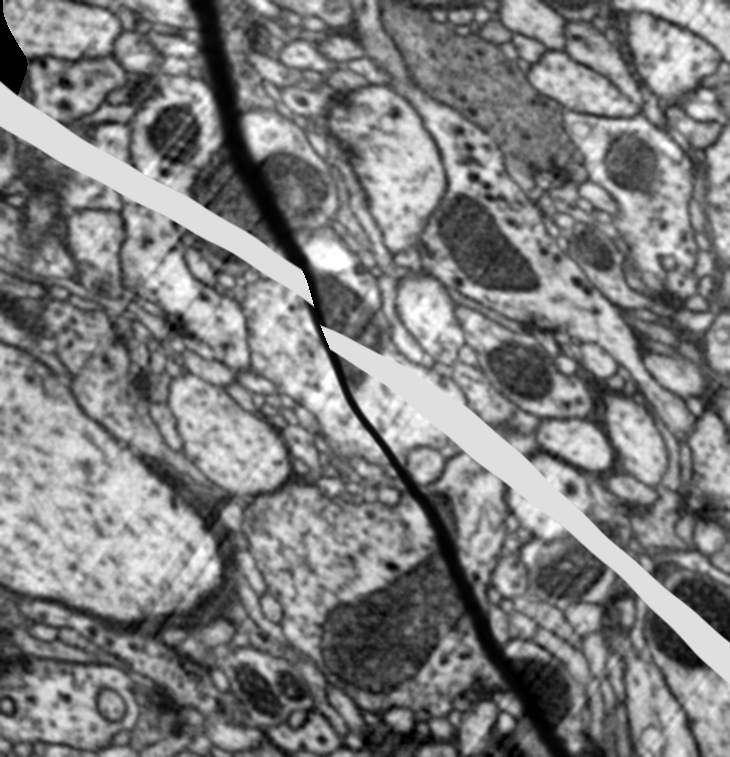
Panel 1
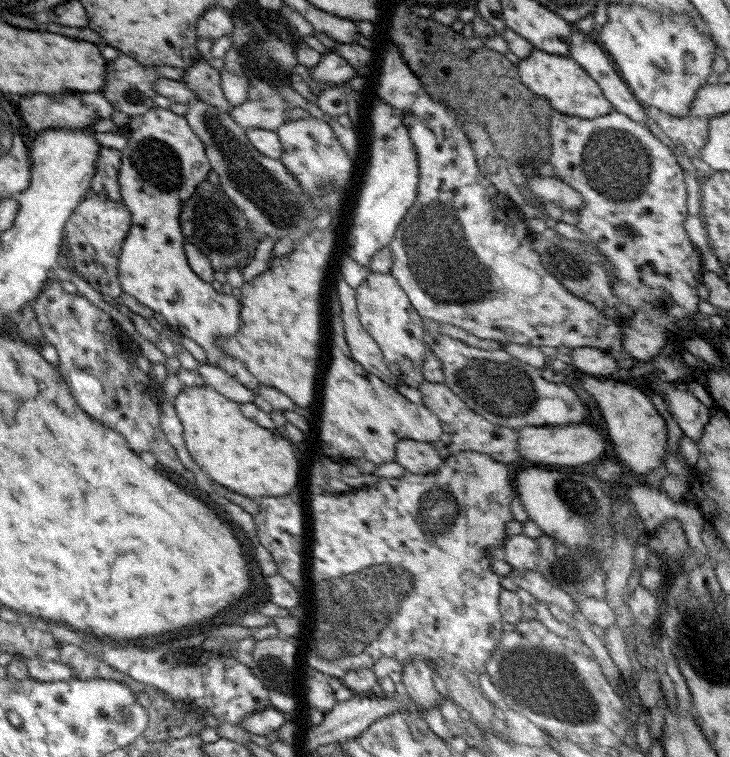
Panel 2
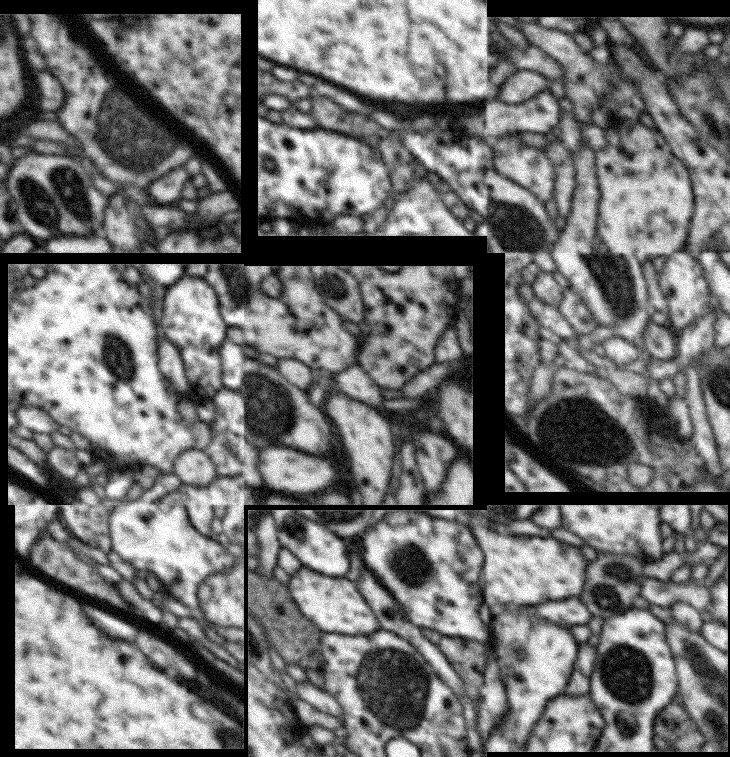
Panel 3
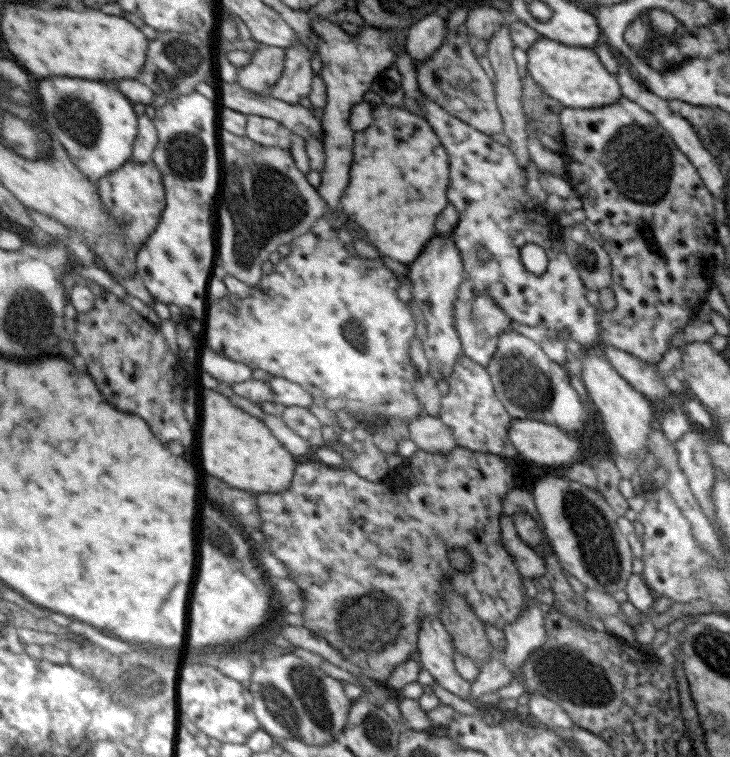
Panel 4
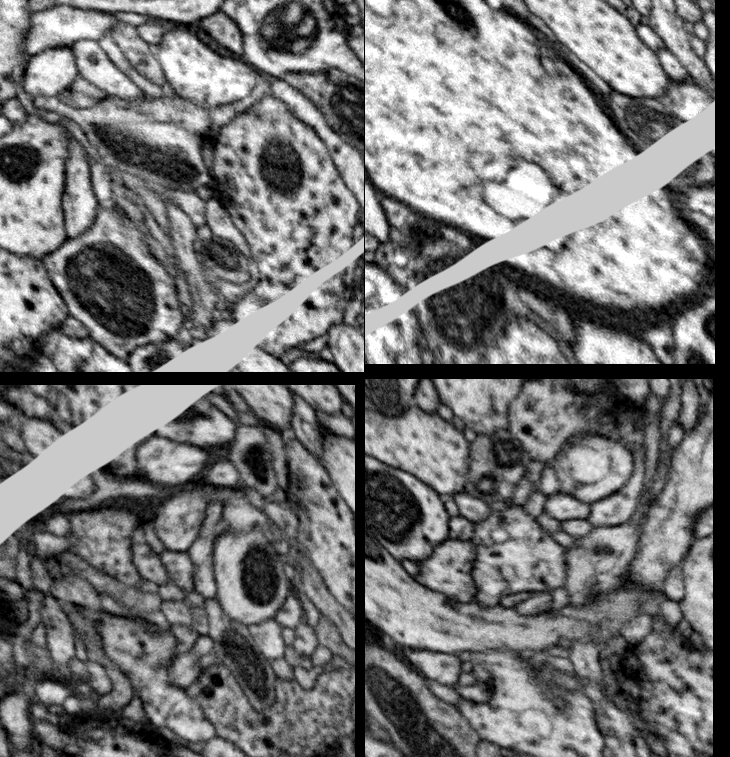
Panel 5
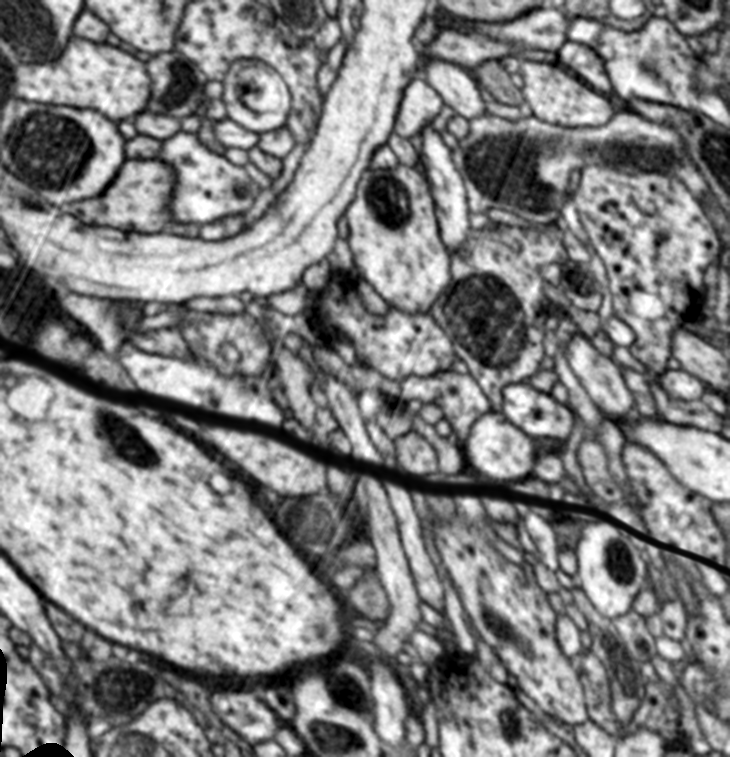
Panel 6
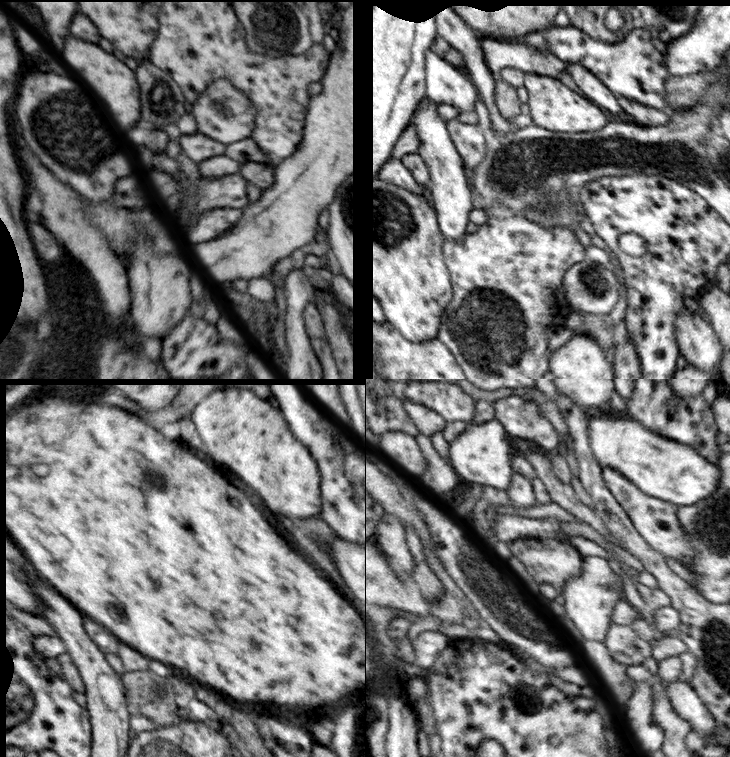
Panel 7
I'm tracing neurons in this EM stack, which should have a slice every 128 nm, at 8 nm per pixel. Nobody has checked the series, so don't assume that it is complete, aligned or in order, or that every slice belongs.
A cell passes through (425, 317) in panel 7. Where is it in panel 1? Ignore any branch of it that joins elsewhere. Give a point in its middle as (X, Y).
(398, 162)

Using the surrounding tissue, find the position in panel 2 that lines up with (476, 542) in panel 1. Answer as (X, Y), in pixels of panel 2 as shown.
(484, 526)

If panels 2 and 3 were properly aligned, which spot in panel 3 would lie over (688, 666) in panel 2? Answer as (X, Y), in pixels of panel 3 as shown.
(702, 391)

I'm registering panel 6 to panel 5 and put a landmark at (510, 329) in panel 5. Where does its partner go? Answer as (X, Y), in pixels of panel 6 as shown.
(152, 696)

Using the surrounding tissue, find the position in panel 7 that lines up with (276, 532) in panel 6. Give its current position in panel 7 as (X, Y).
(279, 548)

